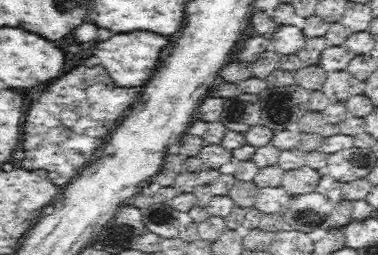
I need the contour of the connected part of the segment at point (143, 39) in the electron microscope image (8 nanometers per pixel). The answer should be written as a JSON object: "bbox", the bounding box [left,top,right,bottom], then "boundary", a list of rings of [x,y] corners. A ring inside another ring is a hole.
{"bbox":[93,33,167,87],"boundary":[[[119,33],[107,41],[95,45],[93,55],[101,59],[101,65],[109,71],[119,87],[139,87],[145,85],[159,66],[159,53],[167,45],[167,37],[159,33]]]}

